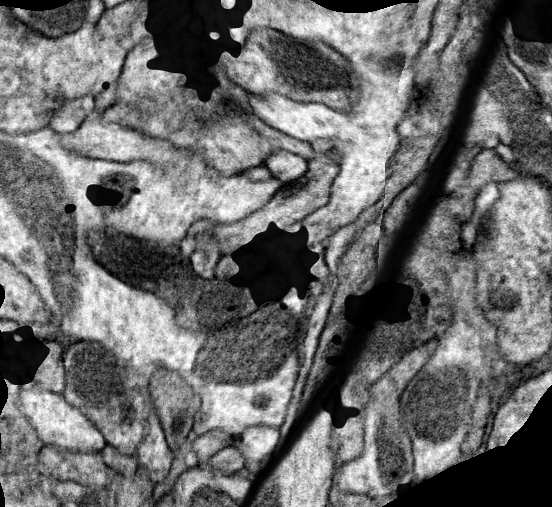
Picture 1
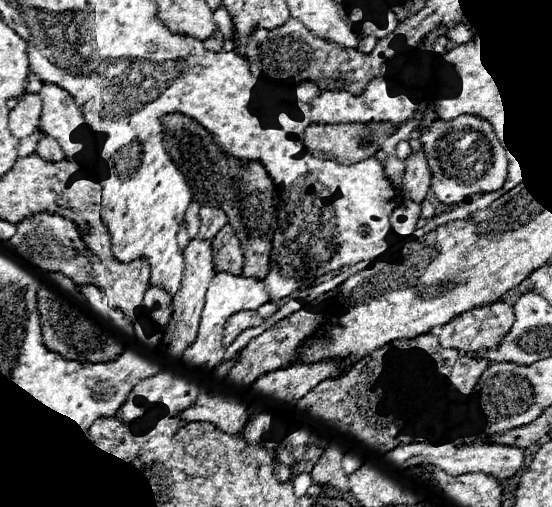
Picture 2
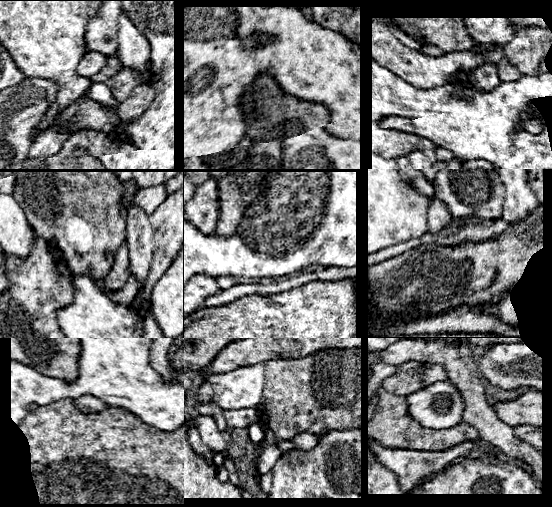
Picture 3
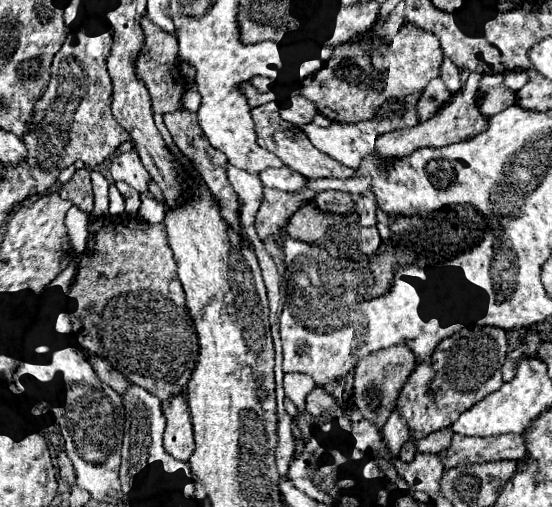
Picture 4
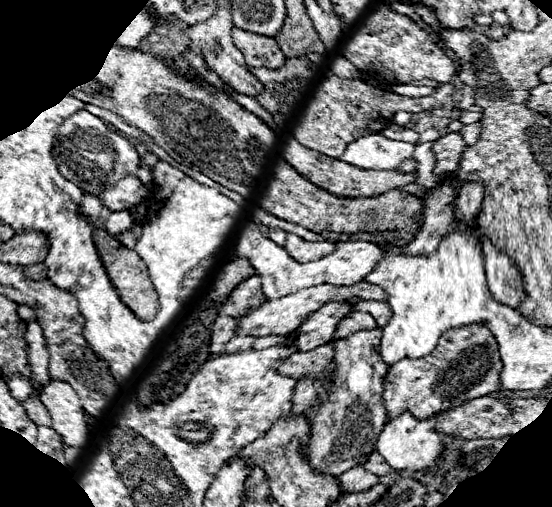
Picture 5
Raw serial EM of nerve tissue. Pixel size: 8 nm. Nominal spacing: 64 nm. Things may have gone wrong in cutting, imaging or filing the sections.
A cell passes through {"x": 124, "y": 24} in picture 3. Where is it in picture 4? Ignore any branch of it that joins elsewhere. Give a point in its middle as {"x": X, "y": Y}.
{"x": 459, "y": 119}

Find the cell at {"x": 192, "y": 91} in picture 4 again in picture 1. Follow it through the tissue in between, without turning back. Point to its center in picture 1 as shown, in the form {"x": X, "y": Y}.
{"x": 418, "y": 124}

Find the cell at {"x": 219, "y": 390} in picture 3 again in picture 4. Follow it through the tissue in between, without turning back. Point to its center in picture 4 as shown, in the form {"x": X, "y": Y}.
{"x": 155, "y": 213}

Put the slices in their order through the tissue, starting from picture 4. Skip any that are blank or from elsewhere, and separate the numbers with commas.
4, 1, 2, 5, 3

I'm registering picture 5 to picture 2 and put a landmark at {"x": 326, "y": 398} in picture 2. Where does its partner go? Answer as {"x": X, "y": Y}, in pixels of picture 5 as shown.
{"x": 314, "y": 137}

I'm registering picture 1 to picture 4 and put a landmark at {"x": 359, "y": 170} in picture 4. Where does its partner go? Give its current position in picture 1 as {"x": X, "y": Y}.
{"x": 220, "y": 228}

